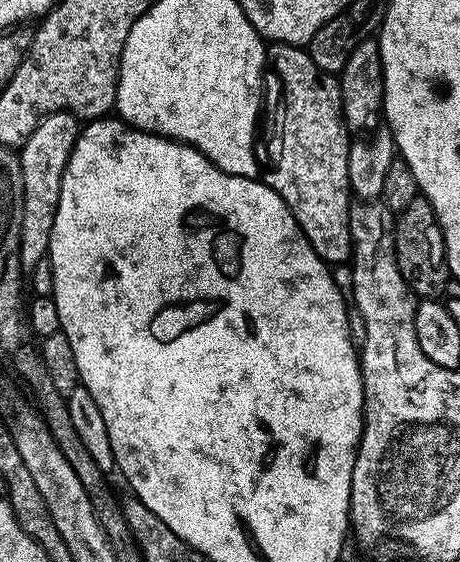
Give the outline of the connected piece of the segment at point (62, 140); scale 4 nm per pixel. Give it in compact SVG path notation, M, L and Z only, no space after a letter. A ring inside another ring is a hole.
M55 111L45 115L30 133L30 137L19 148L22 165L22 225L20 226L20 266L31 269L38 265L48 254L50 233L54 229L54 217L58 213L58 201L62 193L62 173L66 161L76 144L82 130L81 120L68 111Z

